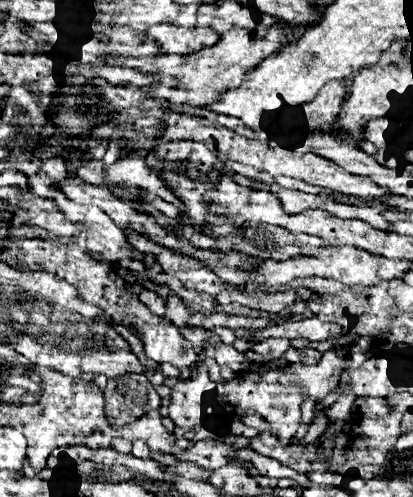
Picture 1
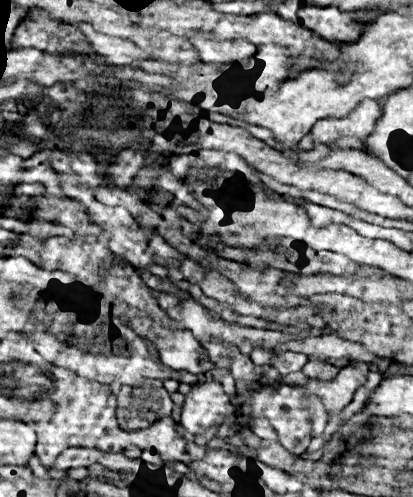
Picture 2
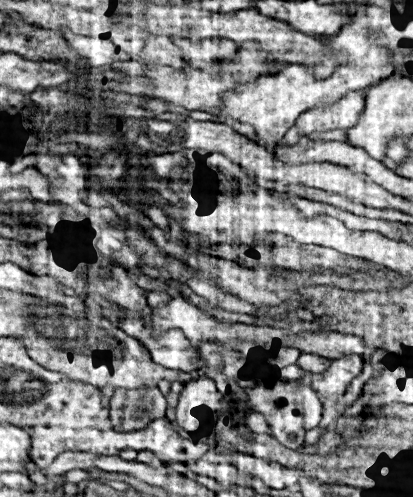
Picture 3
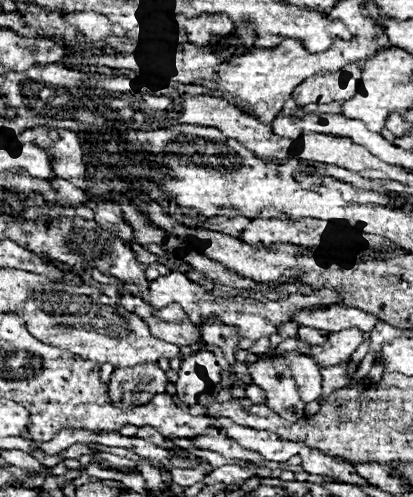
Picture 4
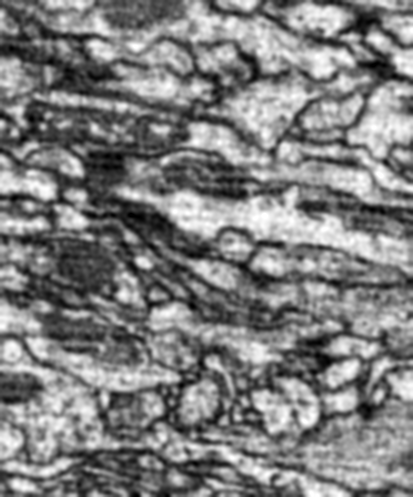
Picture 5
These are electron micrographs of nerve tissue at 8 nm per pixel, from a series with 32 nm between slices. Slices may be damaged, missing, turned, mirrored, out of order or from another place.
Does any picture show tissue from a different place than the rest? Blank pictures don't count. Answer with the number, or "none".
none

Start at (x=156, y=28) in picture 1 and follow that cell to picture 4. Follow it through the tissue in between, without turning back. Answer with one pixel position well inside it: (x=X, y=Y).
(x=210, y=27)

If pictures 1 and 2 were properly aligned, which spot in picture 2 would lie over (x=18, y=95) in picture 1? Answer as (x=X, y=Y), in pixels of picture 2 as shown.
(x=51, y=92)

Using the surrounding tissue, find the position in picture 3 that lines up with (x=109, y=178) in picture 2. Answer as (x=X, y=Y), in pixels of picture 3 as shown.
(x=94, y=180)

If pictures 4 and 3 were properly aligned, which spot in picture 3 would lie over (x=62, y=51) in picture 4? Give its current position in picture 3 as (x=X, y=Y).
(x=66, y=75)

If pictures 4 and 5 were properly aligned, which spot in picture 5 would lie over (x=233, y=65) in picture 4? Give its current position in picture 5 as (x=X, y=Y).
(x=237, y=91)

